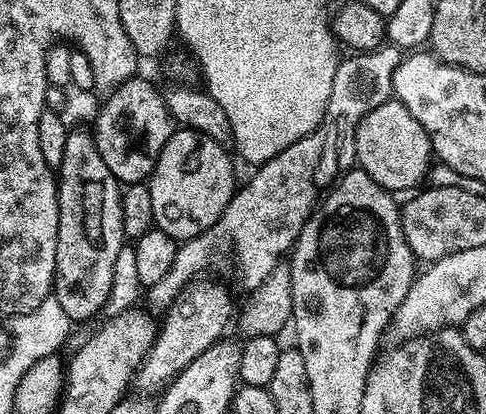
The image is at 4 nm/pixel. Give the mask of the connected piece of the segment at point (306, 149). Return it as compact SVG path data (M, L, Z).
M383 44L374 50L363 50L349 55L351 58L343 57L336 68L336 76L332 76L332 96L328 96L328 108L322 117L322 123L308 136L296 140L296 144L288 144L280 156L272 156L272 160L263 162L261 166L253 171L254 175L246 183L239 185L234 191L228 208L208 228L199 234L197 238L185 239L179 245L176 252L176 260L172 268L168 268L168 276L160 280L160 284L149 287L150 302L159 312L170 309L174 303L174 297L179 290L192 278L197 278L203 273L202 270L210 262L214 254L214 242L222 246L230 246L234 253L234 266L238 269L238 282L246 292L255 290L268 278L270 273L293 251L294 242L300 236L304 224L314 211L320 195L327 188L334 185L347 170L351 169L356 162L356 128L372 108L380 108L380 104L391 101L394 92L394 73L399 64L402 63L404 54L395 45Z

